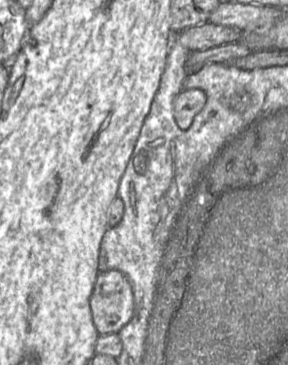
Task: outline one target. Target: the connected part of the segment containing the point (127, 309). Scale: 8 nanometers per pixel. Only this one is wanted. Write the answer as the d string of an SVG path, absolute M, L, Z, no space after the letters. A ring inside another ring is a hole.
M118 270L99 272L90 308L99 335L118 333L134 313L134 294L127 277Z

